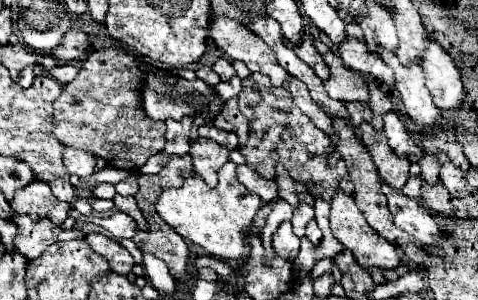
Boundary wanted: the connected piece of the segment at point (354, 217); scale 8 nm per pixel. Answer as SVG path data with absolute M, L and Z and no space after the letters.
M338 190L334 194L332 200L332 210L330 210L330 228L334 232L334 236L342 242L344 248L348 248L356 262L362 268L382 268L382 270L394 270L400 264L400 256L398 256L398 248L394 244L390 244L386 238L382 238L374 228L370 228L370 224L366 222L364 214L358 210L354 198L350 194L344 194L342 190Z

